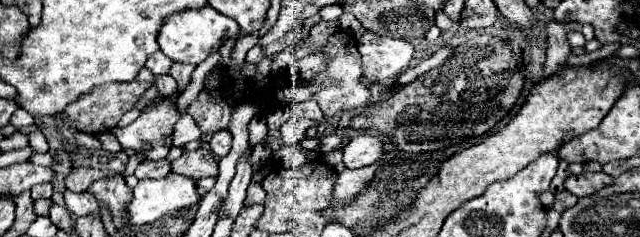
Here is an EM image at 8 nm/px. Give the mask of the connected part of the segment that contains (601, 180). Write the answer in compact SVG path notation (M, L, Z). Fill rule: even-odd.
M583 172L583 174L579 174L579 176L569 176L567 182L565 182L565 188L567 188L569 192L573 192L575 196L583 198L583 196L591 196L591 194L599 192L601 188L613 184L613 180L615 180L615 178L609 176L609 174L605 174L605 172L597 172L597 174L593 174L593 172Z

